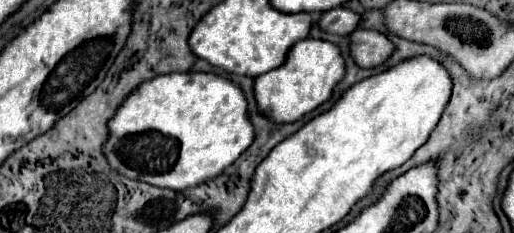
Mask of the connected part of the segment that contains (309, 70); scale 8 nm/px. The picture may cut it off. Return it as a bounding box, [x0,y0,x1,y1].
[255,39,345,123]

